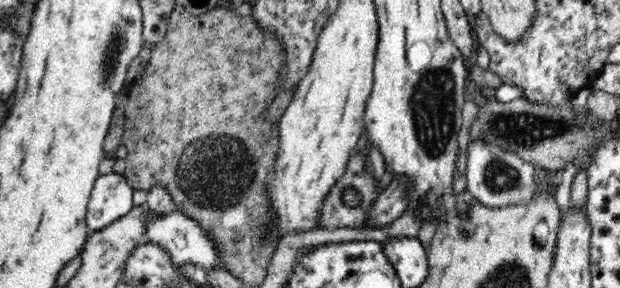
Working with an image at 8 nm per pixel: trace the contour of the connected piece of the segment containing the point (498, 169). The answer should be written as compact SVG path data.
M469 141L467 152L467 166L465 175L467 178L468 192L485 207L507 207L507 205L525 205L531 201L531 197L537 191L539 179L536 167L527 161L523 161L517 154L506 151L488 143L488 141Z

